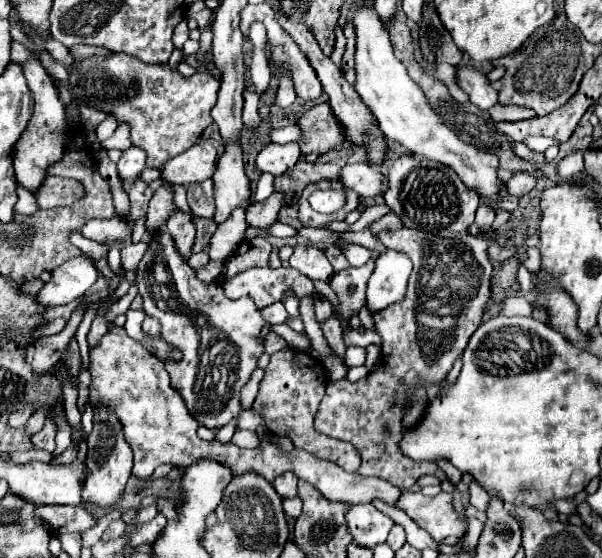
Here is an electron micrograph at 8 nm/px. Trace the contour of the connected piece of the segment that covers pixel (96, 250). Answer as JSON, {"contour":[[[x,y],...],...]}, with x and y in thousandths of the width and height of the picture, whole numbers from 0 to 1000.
{"contour":[[[123,414],[123,418],[116,421],[116,435],[123,435],[126,443],[133,443],[140,457],[153,457],[156,464],[163,464],[163,461],[173,457],[173,439],[156,435],[156,432],[146,432],[146,428],[136,425],[130,414]]]}

